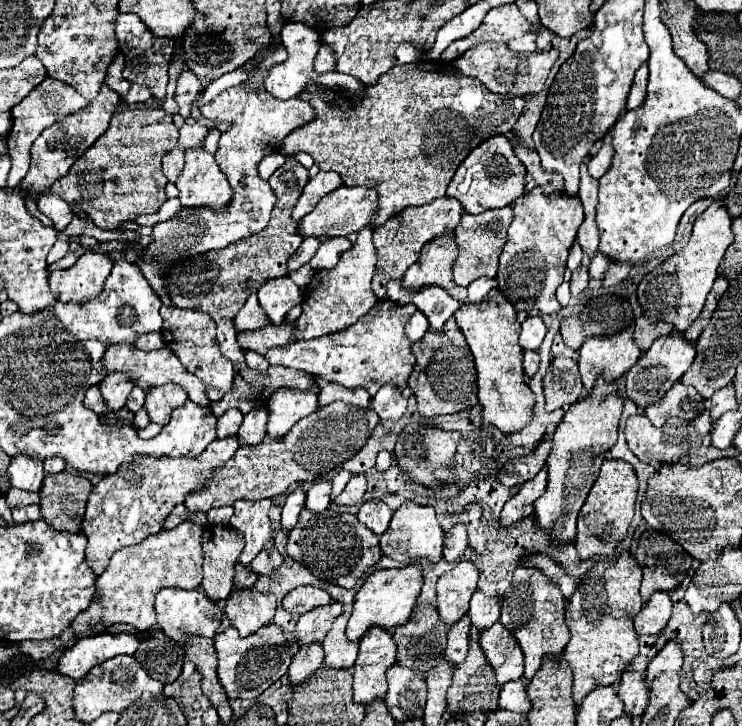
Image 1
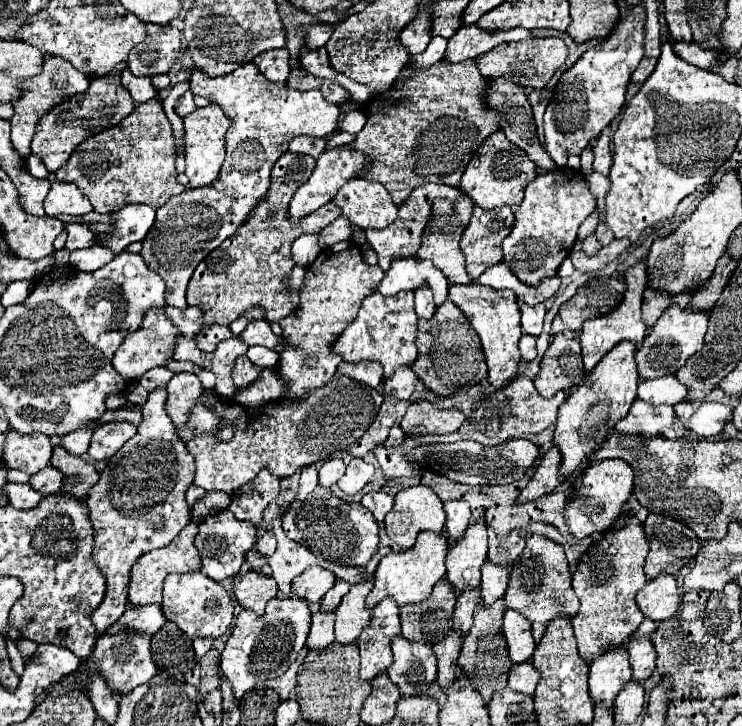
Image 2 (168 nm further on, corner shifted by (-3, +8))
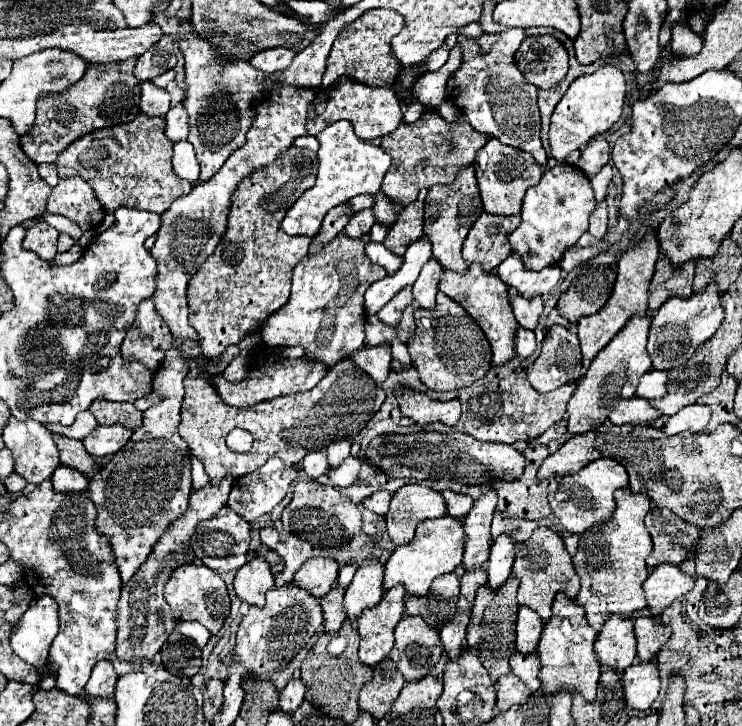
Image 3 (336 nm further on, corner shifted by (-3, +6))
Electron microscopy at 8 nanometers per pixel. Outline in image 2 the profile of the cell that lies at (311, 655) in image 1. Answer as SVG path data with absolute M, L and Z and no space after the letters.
M315 612L305 646L309 650L323 650L323 648L327 648L335 640L333 638L333 622L335 622L335 614Z

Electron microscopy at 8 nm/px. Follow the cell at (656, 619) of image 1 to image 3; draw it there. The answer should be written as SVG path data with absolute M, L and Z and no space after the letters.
M659 564L643 584L647 608L653 616L661 614L671 602L693 588L693 576L685 574L679 566Z

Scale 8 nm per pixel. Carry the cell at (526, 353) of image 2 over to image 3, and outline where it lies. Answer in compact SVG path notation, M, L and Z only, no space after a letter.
M517 328L517 332L515 332L515 352L519 354L519 358L529 358L535 352L535 332L533 330Z

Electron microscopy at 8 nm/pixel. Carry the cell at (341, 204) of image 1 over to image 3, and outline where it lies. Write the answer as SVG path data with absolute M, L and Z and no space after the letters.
M377 192L377 194L375 194L373 212L375 212L379 224L391 226L391 224L395 224L395 220L397 220L397 216L395 216L395 212L393 212L393 206L389 204L389 200L387 200L387 196L385 196L383 192Z

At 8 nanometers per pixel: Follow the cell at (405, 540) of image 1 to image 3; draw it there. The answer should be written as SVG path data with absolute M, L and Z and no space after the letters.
M405 484L393 494L389 512L385 514L387 532L395 544L409 544L421 520L439 518L445 512L441 492L423 484Z

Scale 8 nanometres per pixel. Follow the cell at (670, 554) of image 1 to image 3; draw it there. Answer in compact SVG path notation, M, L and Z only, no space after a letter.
M657 508L645 516L645 526L653 538L653 552L647 556L647 566L655 568L657 564L681 564L693 556L693 548L699 540L699 528L685 522L669 508Z

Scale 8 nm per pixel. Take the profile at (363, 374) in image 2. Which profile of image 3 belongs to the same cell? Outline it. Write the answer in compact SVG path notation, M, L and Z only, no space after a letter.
M365 344L357 352L353 352L351 360L359 368L363 368L375 380L377 386L381 386L391 370L391 360L393 360L391 358L391 346L389 344L379 344L379 346Z

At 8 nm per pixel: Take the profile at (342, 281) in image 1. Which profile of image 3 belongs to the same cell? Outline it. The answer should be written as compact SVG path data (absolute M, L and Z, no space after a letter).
M343 232L337 234L317 254L307 254L293 268L289 302L265 320L261 328L263 342L303 346L307 360L317 360L327 366L341 362L363 346L367 320L363 294L385 274L385 268L373 264L365 254L365 242L361 238L349 238Z

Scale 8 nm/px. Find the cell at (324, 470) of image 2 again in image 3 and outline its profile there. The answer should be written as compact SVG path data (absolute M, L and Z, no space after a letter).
M341 438L337 442L333 442L329 448L327 448L327 454L329 454L329 468L337 468L337 464L341 464L341 460L345 460L351 452L351 438Z

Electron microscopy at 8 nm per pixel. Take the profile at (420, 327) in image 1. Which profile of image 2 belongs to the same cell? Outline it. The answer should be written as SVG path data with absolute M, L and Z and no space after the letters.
M421 286L421 290L415 290L415 312L419 318L425 318L425 320L429 320L435 312L433 294L429 294L429 290L425 290L425 286Z

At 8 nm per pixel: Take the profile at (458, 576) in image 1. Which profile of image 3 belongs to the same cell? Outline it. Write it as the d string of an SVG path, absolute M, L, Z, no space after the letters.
M489 490L487 494L481 494L475 502L469 514L465 516L465 554L463 554L463 568L485 568L489 560L489 548L491 548L491 518L495 512L497 494Z

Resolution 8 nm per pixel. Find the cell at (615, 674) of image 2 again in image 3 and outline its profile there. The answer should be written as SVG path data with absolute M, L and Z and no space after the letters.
M617 614L605 620L605 626L595 642L595 650L599 654L601 666L609 666L619 672L623 672L629 664L635 662L637 656L635 646L637 640L631 618L623 618Z

